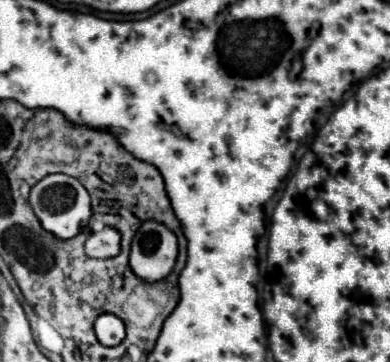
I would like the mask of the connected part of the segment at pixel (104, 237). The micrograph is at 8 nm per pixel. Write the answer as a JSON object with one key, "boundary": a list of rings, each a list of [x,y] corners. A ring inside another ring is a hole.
{"boundary":[[[105,226],[101,232],[93,232],[85,242],[85,254],[89,258],[111,260],[121,252],[121,232],[117,228]]]}

